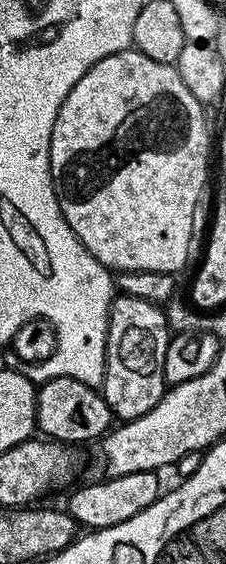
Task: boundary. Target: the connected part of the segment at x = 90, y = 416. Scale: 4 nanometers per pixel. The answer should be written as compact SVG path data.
M60 377L49 378L43 385L39 384L34 398L34 415L36 425L42 429L51 441L78 443L74 441L94 441L106 436L115 424L114 412L95 386L80 383L80 379Z

